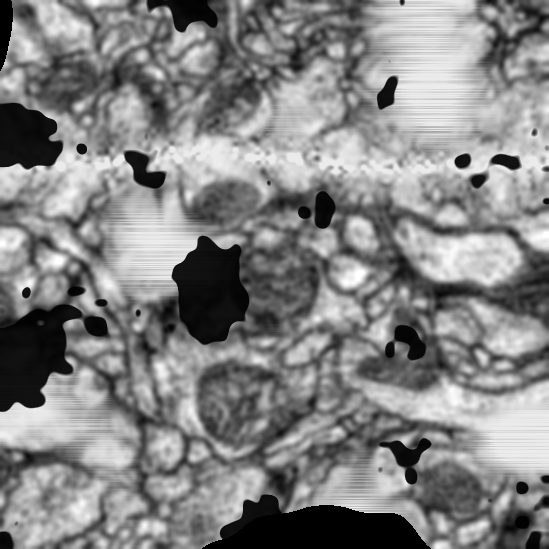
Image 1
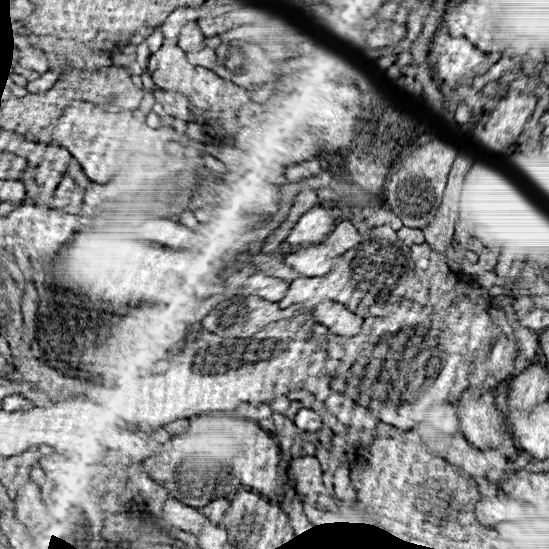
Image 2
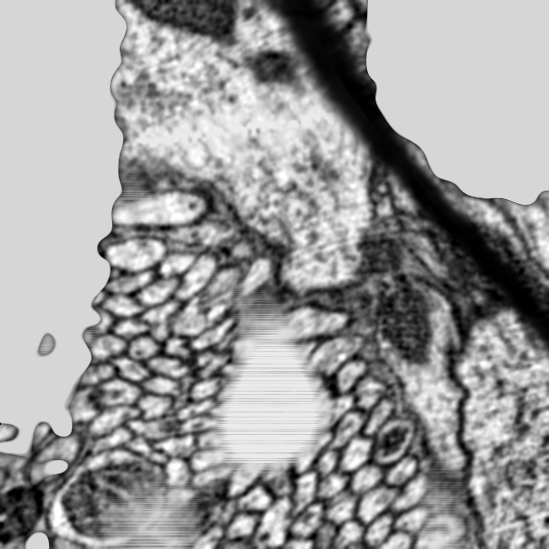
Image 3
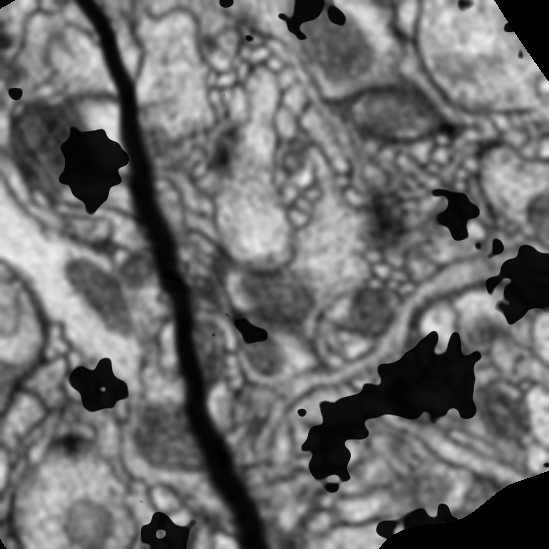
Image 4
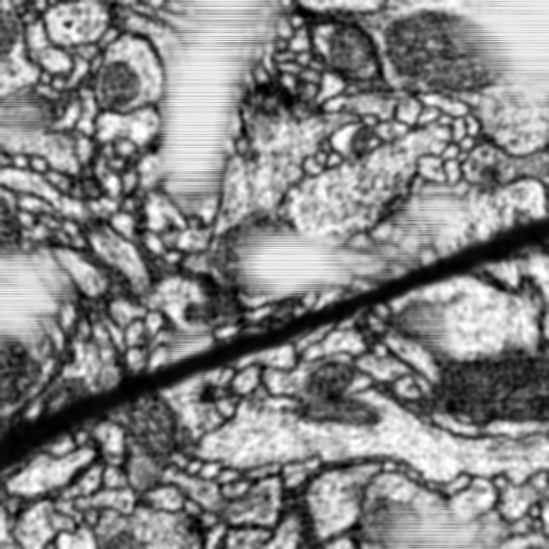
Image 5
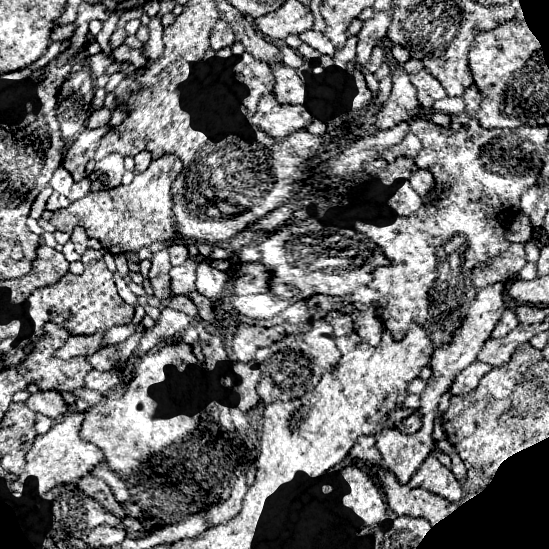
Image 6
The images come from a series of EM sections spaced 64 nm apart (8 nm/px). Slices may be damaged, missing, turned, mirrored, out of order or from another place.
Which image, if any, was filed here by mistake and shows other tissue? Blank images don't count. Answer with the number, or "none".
3

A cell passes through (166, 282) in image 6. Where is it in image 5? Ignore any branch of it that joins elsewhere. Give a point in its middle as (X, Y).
(361, 264)

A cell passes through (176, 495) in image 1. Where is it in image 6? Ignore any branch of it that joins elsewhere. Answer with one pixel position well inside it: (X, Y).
(499, 352)

